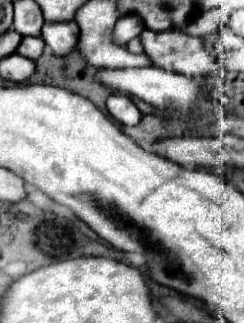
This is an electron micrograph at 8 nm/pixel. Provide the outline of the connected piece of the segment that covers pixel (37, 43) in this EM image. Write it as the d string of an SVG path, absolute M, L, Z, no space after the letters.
M27 36L21 40L19 48L17 48L17 54L29 58L29 60L39 60L39 56L43 54L45 50L45 44L41 38L33 38L33 36Z

